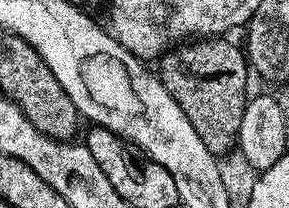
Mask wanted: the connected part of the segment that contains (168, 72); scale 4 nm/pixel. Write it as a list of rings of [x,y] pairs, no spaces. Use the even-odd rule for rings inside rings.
[[[215,37],[203,38],[201,41],[190,41],[180,47],[178,45],[175,51],[167,50],[161,56],[162,71],[160,78],[168,93],[176,99],[176,103],[183,109],[184,114],[191,121],[196,133],[200,135],[204,145],[217,157],[223,157],[230,151],[230,145],[238,138],[238,130],[241,125],[241,118],[244,115],[244,109],[248,100],[246,93],[246,73],[248,74],[247,56],[243,48],[234,43],[229,43],[229,38]]]

